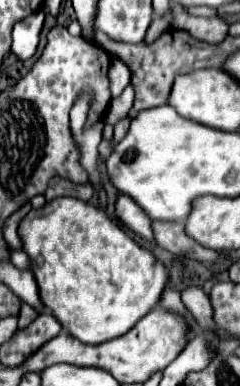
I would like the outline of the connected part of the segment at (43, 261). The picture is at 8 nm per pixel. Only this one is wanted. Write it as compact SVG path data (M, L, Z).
M57 197L41 209L31 209L21 221L23 251L31 259L31 273L39 287L43 307L81 343L99 345L127 333L143 315L147 315L161 299L163 287L169 281L167 269L151 251L139 247L123 229L111 221L103 209L93 207L75 197Z

